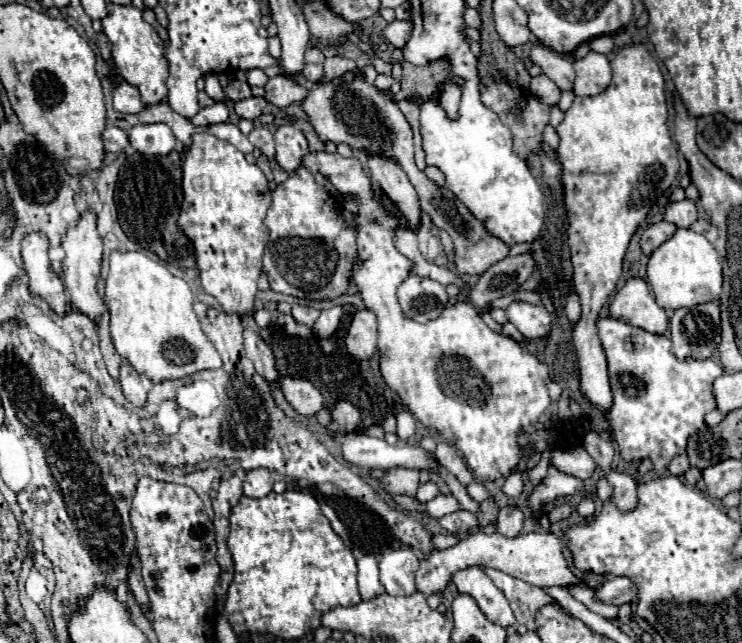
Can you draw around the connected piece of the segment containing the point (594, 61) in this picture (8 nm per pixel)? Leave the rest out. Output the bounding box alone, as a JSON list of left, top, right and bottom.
[574,51,612,95]

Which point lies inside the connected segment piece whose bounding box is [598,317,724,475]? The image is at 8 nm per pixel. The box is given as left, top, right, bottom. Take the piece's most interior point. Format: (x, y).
(659, 400)

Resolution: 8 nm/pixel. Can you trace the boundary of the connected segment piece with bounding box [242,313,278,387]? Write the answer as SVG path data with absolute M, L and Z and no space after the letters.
M248 313L248 317L242 317L242 331L244 331L244 349L248 359L252 359L256 371L266 381L278 387L278 371L274 365L274 355L272 355L272 349L260 337L260 327L254 321L254 313Z

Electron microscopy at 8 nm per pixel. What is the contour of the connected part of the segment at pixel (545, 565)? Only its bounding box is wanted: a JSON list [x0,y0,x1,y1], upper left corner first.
[416,531,582,597]

